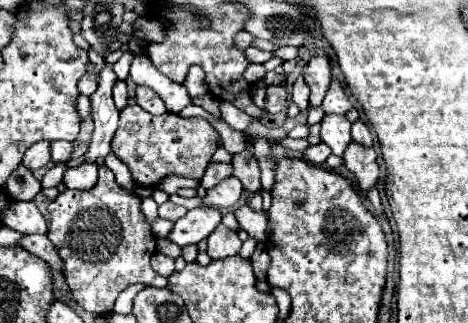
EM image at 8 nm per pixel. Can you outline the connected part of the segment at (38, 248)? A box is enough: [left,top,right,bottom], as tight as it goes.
[19,235,63,273]

